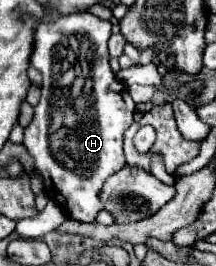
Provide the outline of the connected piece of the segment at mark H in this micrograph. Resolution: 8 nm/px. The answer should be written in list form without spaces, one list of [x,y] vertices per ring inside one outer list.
[[[63,16],[37,26],[35,50],[31,54],[31,66],[43,74],[43,88],[41,100],[35,106],[35,116],[25,128],[23,146],[33,156],[35,170],[45,180],[45,194],[57,202],[69,214],[69,218],[79,222],[95,222],[97,214],[103,210],[99,194],[105,180],[125,166],[123,134],[133,124],[135,112],[135,104],[125,104],[121,96],[125,86],[109,68],[109,36],[111,24],[97,16]]]

